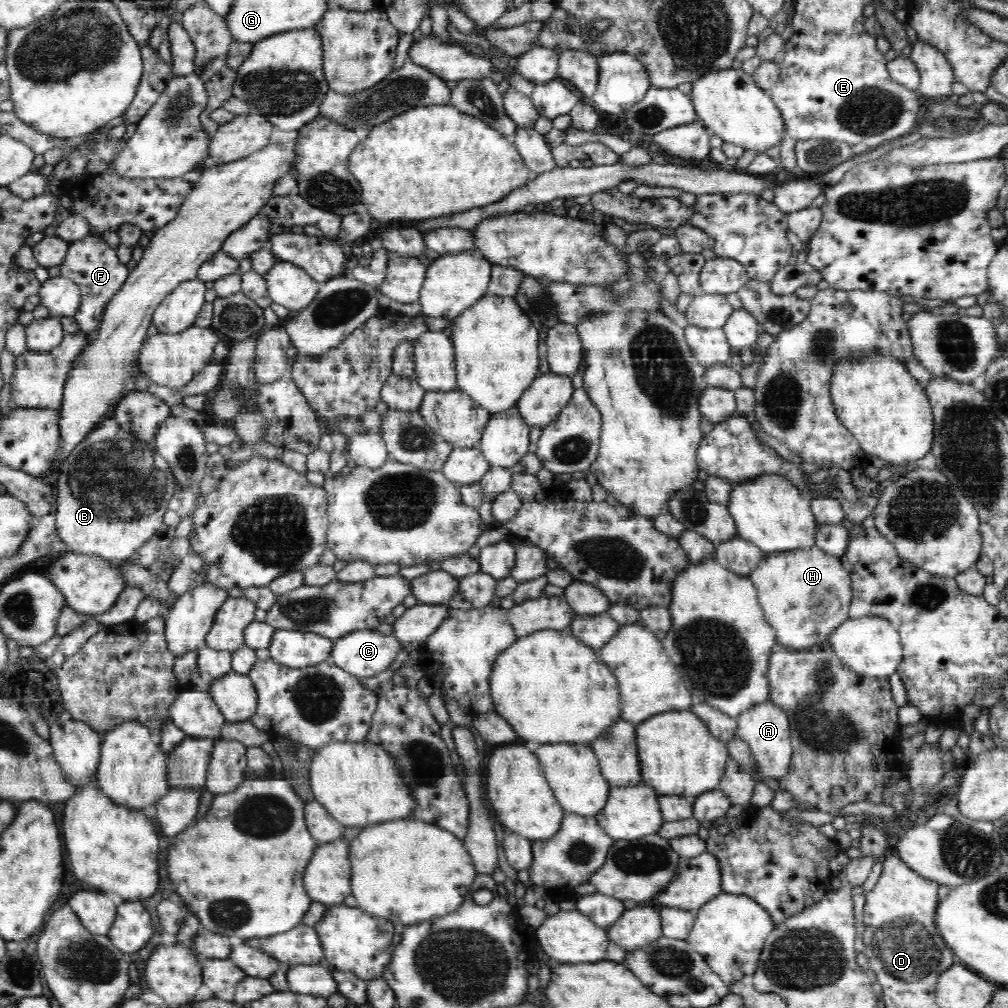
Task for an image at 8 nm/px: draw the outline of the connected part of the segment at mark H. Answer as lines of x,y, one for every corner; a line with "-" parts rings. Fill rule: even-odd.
817,546
765,554
748,577
755,586
765,620
776,633
777,642
789,650
811,649
812,646
823,644
842,622
849,619
853,597
850,573
838,557
826,554
-
821,597
830,600
838,598
838,612
828,618
818,615
814,608

